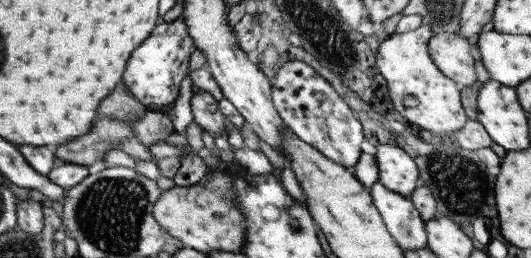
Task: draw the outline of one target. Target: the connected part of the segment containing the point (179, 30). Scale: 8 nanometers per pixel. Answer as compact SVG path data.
M177 17L168 23L159 21L153 28L151 36L147 36L127 60L123 72L123 84L129 89L129 93L146 107L146 111L161 113L165 111L166 106L176 100L179 84L189 72L189 58L195 50L195 43L187 33L183 17Z

